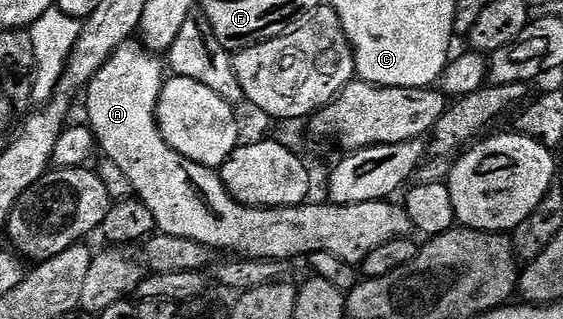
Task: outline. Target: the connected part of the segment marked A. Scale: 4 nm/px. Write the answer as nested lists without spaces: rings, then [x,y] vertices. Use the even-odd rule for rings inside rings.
[[[129,40],[121,44],[106,64],[92,77],[86,87],[88,94],[87,125],[92,127],[96,145],[103,157],[113,162],[122,170],[123,175],[133,185],[133,195],[144,202],[153,213],[159,233],[170,236],[182,236],[186,240],[196,240],[198,244],[209,246],[214,252],[229,250],[229,255],[241,258],[274,258],[277,260],[297,260],[311,256],[314,252],[330,252],[338,260],[346,260],[352,266],[359,267],[378,244],[386,244],[395,238],[402,238],[413,233],[414,227],[403,205],[392,200],[346,204],[345,206],[243,206],[233,198],[224,187],[224,181],[215,169],[208,169],[200,163],[194,163],[168,146],[163,139],[156,121],[156,109],[159,106],[160,93],[166,81],[166,70],[160,62],[141,43]]]

